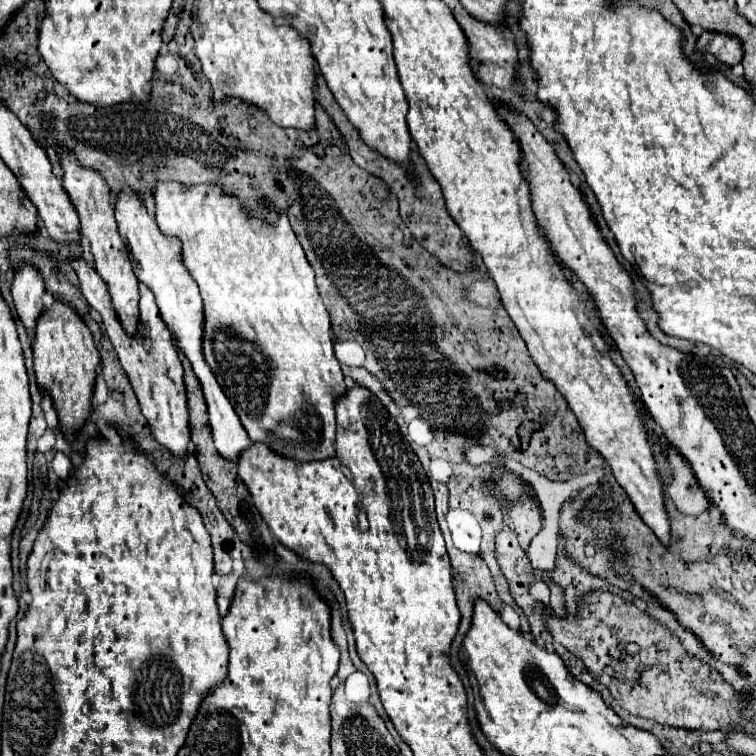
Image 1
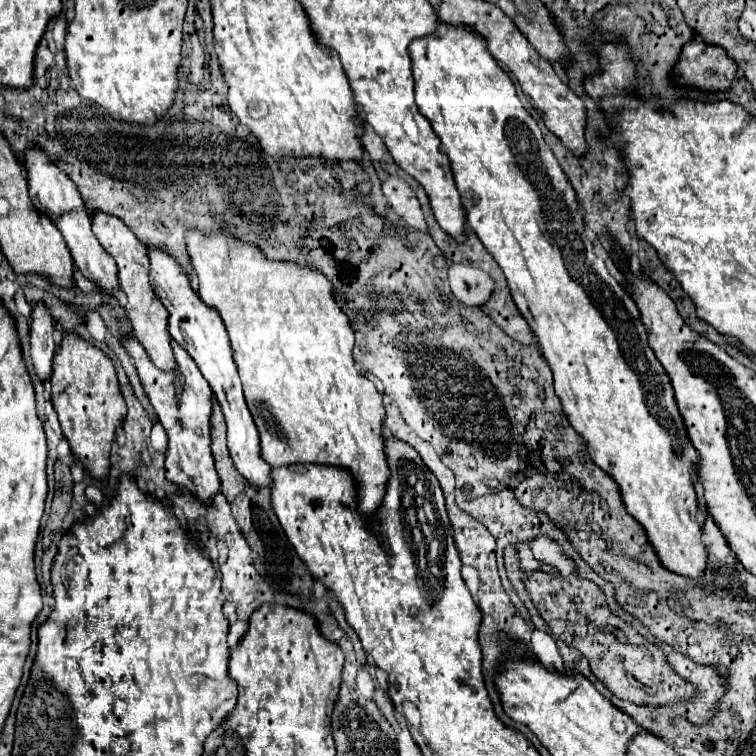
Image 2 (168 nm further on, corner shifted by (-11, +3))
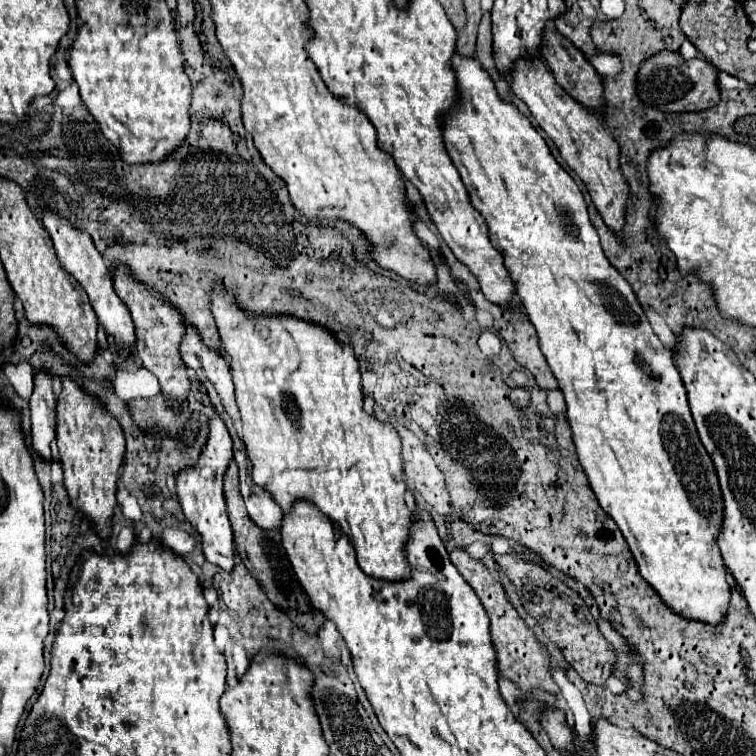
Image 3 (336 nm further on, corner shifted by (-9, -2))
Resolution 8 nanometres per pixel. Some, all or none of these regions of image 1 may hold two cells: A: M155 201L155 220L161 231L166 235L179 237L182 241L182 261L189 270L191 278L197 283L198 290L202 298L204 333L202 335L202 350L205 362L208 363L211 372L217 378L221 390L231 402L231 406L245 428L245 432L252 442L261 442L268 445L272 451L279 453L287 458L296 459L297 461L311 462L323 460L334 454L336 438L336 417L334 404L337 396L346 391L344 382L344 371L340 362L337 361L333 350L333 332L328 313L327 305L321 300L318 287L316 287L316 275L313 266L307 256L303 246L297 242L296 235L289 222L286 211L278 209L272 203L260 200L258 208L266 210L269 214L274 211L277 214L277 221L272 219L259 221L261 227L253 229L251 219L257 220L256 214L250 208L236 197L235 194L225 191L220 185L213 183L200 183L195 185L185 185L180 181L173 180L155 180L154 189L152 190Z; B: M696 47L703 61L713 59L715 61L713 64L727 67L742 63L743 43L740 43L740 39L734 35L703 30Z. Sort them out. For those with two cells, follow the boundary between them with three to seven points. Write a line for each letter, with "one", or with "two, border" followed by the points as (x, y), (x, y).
A: one
B: one

